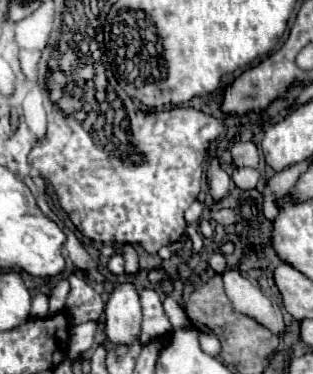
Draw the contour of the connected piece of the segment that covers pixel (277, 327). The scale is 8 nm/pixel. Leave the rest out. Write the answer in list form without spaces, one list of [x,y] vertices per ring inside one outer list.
[[[227,270],[223,274],[223,282],[225,282],[225,294],[233,304],[233,310],[255,318],[259,324],[263,324],[277,336],[283,336],[287,332],[287,324],[283,320],[281,310],[239,270]]]

